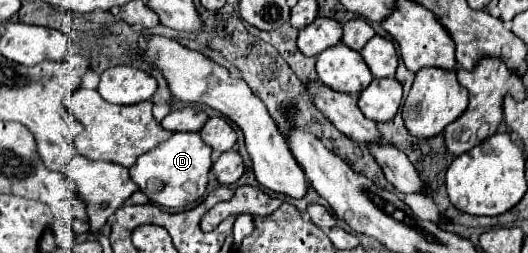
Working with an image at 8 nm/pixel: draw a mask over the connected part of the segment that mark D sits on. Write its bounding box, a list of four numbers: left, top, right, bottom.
[130,132,212,208]

